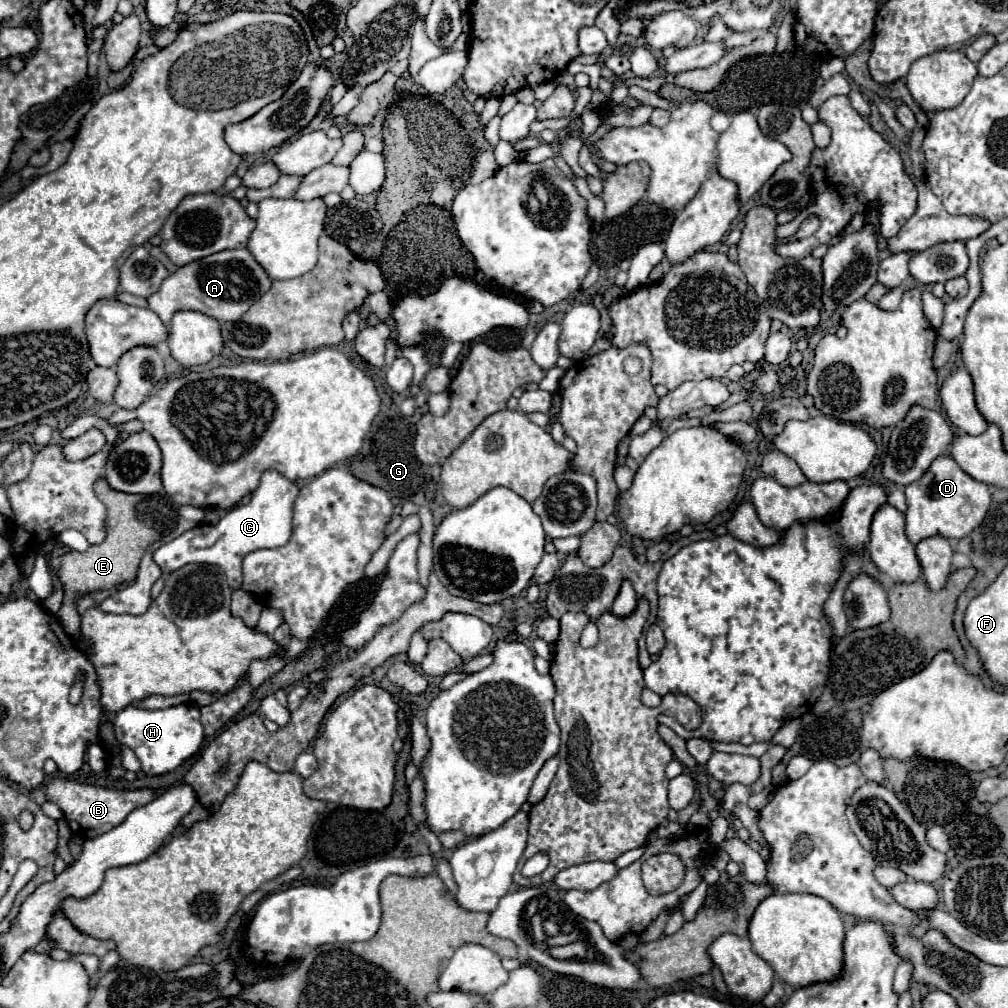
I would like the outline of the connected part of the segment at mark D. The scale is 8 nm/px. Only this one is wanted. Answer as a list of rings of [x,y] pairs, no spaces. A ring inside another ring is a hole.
[[[942,455],[938,457],[930,469],[914,483],[906,485],[906,537],[910,543],[918,543],[926,537],[946,537],[946,539],[962,539],[970,531],[974,531],[988,513],[990,507],[990,487],[966,475],[958,463]]]

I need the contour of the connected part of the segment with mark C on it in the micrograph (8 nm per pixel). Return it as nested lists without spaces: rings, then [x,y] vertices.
[[[266,471],[260,479],[256,493],[252,493],[248,503],[244,503],[240,507],[232,507],[217,524],[210,524],[216,525],[216,531],[220,535],[212,547],[200,549],[200,547],[188,545],[188,541],[184,539],[184,535],[188,533],[186,531],[166,545],[158,547],[152,553],[152,557],[162,571],[166,571],[166,569],[176,571],[188,563],[218,565],[224,571],[230,589],[238,589],[242,585],[244,555],[248,555],[250,551],[256,551],[256,549],[272,549],[272,547],[282,547],[288,543],[288,539],[292,535],[292,505],[294,505],[296,495],[298,495],[298,487],[290,479],[286,479],[278,471]]]

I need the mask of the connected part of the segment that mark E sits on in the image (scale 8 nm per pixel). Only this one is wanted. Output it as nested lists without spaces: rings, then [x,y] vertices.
[[[104,479],[94,485],[96,497],[106,505],[108,535],[102,545],[90,545],[86,553],[68,553],[50,559],[50,569],[58,575],[64,591],[102,591],[136,579],[136,569],[146,549],[168,537],[176,529],[178,505],[168,495],[130,495],[108,487]]]

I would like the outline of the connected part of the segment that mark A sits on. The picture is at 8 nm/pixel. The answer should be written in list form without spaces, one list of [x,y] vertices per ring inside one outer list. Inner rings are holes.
[[[246,247],[228,249],[178,267],[164,279],[160,291],[148,297],[148,307],[162,319],[164,325],[170,323],[176,311],[184,309],[204,313],[218,321],[236,321],[250,307],[250,303],[258,301],[270,289],[270,285],[272,281],[266,271],[256,263]]]

